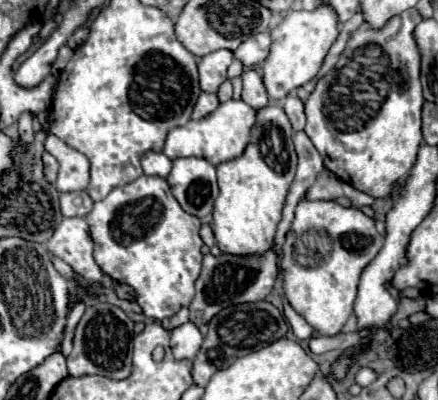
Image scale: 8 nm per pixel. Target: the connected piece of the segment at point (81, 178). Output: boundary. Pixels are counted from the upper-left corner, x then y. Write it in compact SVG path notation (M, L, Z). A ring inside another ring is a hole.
M56 135L46 137L46 151L50 155L54 155L58 165L60 165L58 179L56 179L58 191L80 191L80 189L88 187L90 163L82 153L68 147Z

